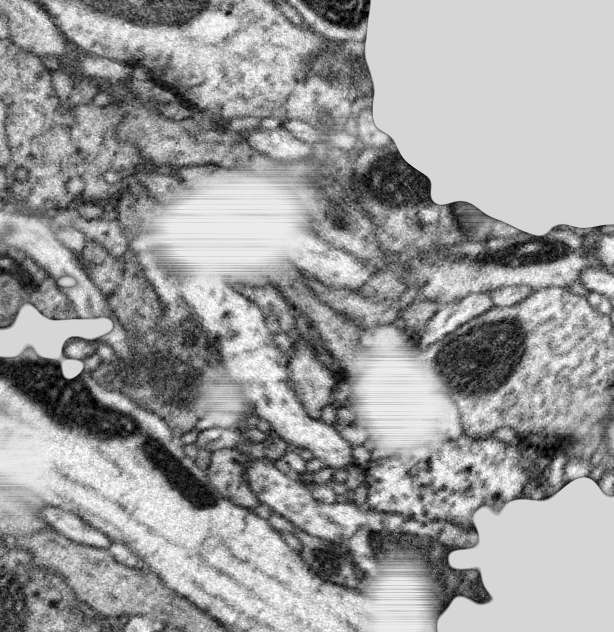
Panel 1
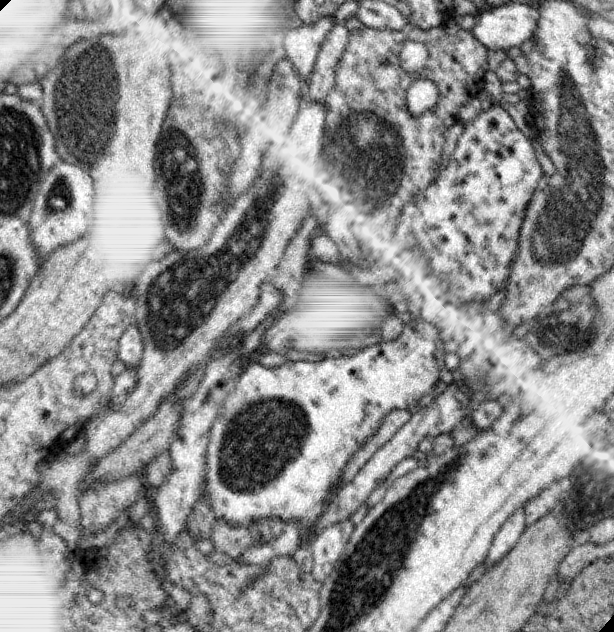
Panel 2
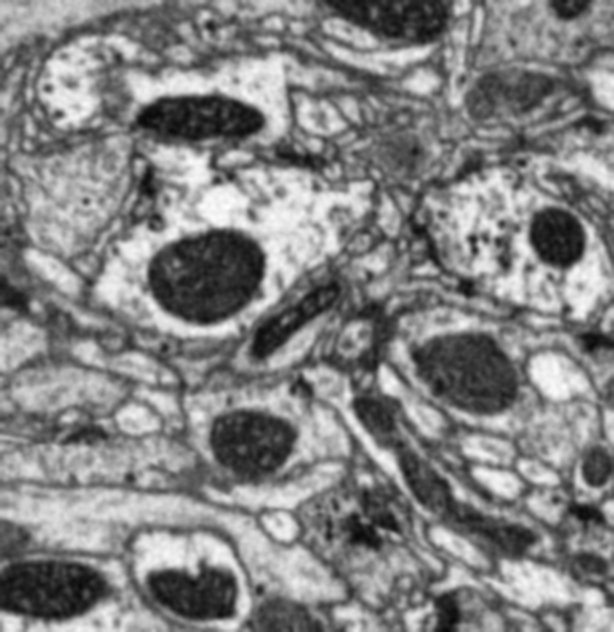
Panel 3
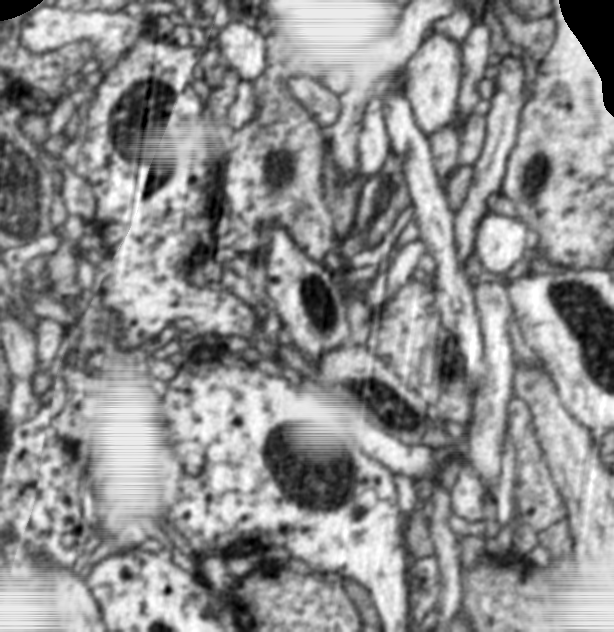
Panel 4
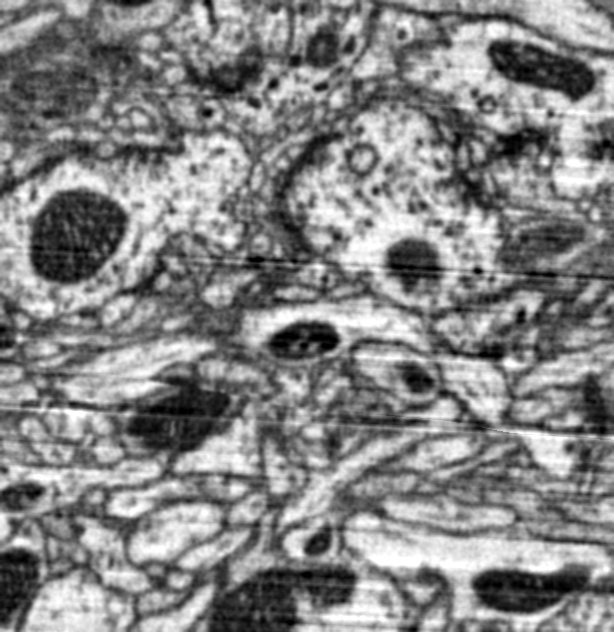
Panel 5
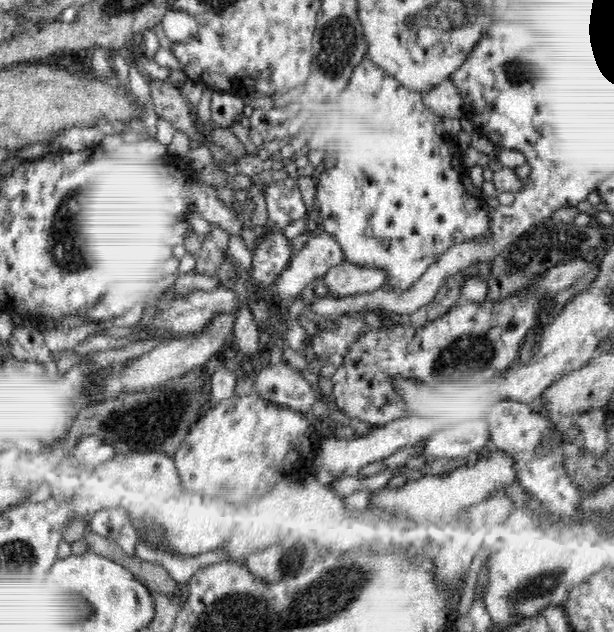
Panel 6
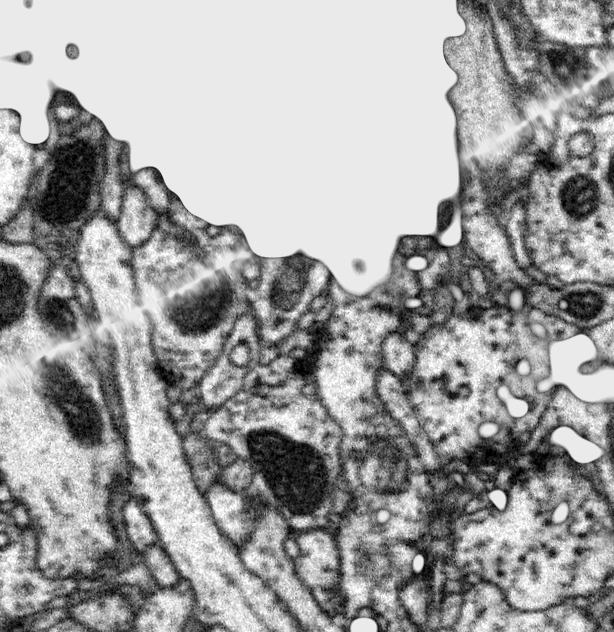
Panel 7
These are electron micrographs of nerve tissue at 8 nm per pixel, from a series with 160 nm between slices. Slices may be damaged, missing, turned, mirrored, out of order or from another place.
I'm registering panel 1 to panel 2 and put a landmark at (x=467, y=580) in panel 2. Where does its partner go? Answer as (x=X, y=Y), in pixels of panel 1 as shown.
(x=62, y=511)

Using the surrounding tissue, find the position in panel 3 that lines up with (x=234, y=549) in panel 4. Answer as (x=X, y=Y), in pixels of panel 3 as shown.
(x=154, y=171)

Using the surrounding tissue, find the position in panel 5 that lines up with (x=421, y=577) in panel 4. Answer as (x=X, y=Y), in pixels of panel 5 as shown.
(x=564, y=321)

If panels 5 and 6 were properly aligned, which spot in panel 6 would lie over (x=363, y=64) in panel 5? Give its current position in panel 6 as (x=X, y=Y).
(x=377, y=63)

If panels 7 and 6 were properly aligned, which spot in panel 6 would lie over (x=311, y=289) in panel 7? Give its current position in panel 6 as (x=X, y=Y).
(x=281, y=318)

